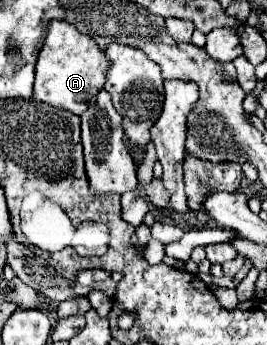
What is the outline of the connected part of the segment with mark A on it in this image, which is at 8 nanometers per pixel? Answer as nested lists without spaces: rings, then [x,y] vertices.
[[[50,21],[44,47],[36,63],[36,81],[32,99],[54,105],[58,109],[66,109],[74,115],[82,115],[94,101],[94,97],[102,91],[108,69],[110,59],[92,37],[82,35],[74,25],[66,21]]]

